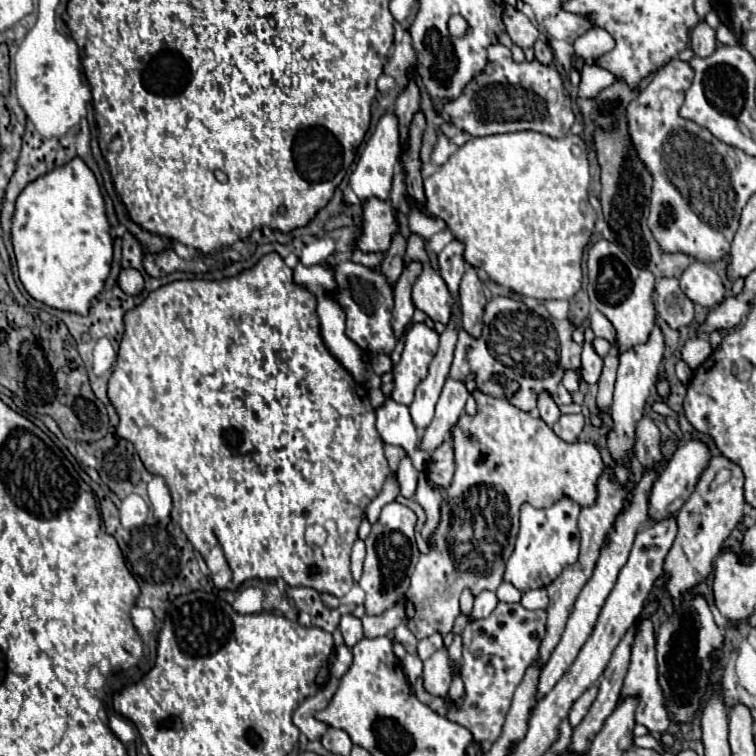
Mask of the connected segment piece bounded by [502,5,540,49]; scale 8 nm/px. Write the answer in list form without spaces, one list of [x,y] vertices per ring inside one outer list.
[[[506,5],[504,13],[502,13],[502,19],[504,19],[504,25],[506,25],[506,33],[510,35],[510,39],[518,47],[526,49],[526,47],[534,45],[534,41],[538,39],[540,31],[532,25],[532,21],[522,11],[518,11],[512,5]]]

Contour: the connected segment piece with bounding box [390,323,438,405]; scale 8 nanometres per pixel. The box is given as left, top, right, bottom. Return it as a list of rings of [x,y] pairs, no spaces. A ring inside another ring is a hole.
[[[414,323],[406,333],[402,357],[394,367],[394,391],[390,397],[396,403],[412,403],[414,389],[426,377],[434,351],[438,351],[438,333],[426,323]]]

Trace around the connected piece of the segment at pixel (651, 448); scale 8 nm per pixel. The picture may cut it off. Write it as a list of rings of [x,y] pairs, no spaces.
[[[642,417],[636,425],[636,443],[634,443],[634,453],[636,459],[644,465],[644,467],[652,467],[660,457],[660,431],[654,425],[654,421],[650,417]]]

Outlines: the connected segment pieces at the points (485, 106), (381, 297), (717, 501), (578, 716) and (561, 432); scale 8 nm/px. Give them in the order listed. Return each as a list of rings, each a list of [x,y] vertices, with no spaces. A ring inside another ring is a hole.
[[[494,43],[488,47],[488,67],[492,73],[476,73],[458,99],[444,101],[442,113],[452,125],[470,133],[472,137],[514,131],[538,131],[554,139],[570,135],[576,115],[572,111],[570,93],[564,89],[562,75],[554,65],[542,65],[536,59],[530,63],[516,63],[508,47]]]
[[[328,257],[328,265],[334,269],[338,283],[338,293],[334,297],[342,303],[342,309],[346,311],[346,335],[360,349],[372,355],[376,355],[378,351],[392,351],[396,345],[390,327],[390,307],[394,305],[394,299],[390,285],[386,283],[386,279],[382,279],[382,273],[352,261],[334,263],[334,257]]]
[[[722,455],[710,459],[710,465],[700,475],[694,493],[682,505],[682,509],[678,511],[678,517],[676,517],[678,535],[676,535],[676,541],[674,541],[670,553],[666,555],[666,561],[664,561],[664,571],[666,571],[664,573],[664,577],[666,577],[666,589],[664,591],[668,597],[682,597],[684,593],[692,591],[698,583],[706,581],[706,577],[712,571],[712,561],[720,553],[724,539],[730,535],[730,531],[738,525],[738,521],[744,515],[742,513],[742,509],[744,509],[742,487],[744,487],[744,475],[742,475],[742,469],[738,465],[730,463]],[[724,467],[732,471],[732,479],[726,481],[724,485],[720,485],[718,489],[710,491],[710,483],[712,483],[714,475]]]
[[[592,685],[590,689],[586,689],[586,691],[582,693],[582,697],[580,697],[580,699],[576,699],[576,701],[574,701],[574,705],[572,705],[572,709],[570,709],[570,715],[568,715],[568,719],[570,719],[572,727],[580,725],[580,721],[582,721],[582,719],[584,719],[584,715],[586,715],[586,711],[590,709],[590,705],[592,705],[592,701],[594,701],[596,693],[598,693],[598,687],[596,687],[596,685]]]
[[[576,413],[576,415],[562,415],[556,423],[554,423],[554,433],[566,441],[576,441],[576,437],[580,435],[584,427],[584,417],[582,413]]]

